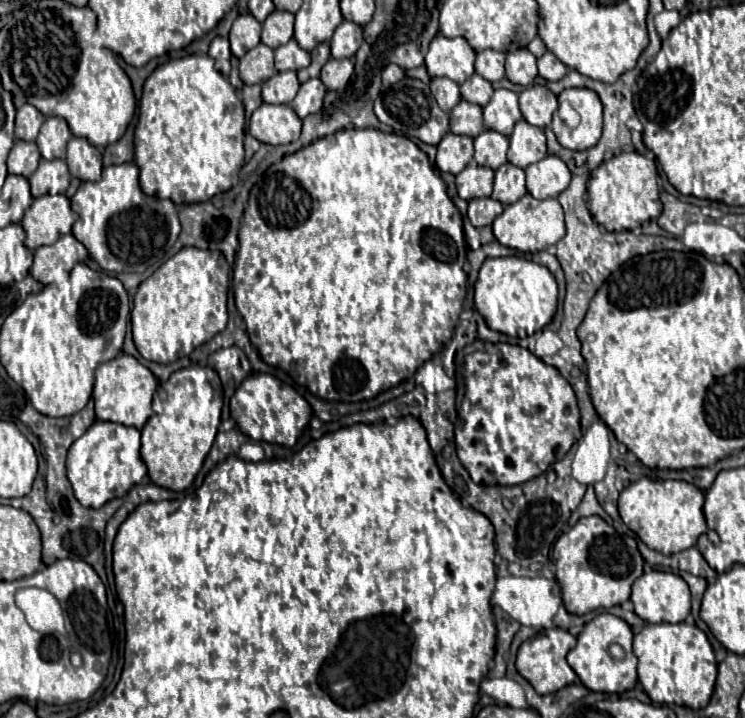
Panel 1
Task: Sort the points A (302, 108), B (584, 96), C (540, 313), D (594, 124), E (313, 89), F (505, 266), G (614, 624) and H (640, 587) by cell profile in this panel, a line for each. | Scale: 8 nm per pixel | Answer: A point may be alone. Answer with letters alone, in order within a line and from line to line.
A E
B D
C F
G
H

